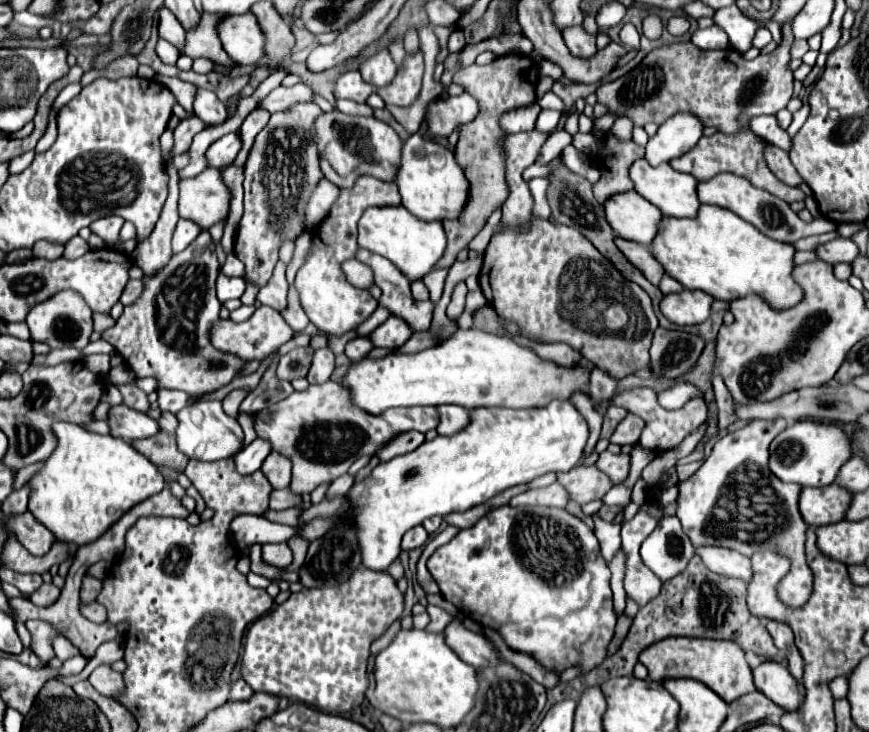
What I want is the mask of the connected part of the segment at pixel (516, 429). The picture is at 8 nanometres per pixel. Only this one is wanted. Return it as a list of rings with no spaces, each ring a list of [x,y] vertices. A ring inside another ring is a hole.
[[[551,401],[547,407],[541,409],[471,409],[471,423],[461,433],[451,437],[437,435],[433,441],[425,441],[411,453],[379,463],[369,477],[357,481],[351,487],[351,491],[347,493],[347,497],[351,499],[347,509],[351,509],[351,519],[355,521],[353,525],[363,565],[373,571],[385,571],[401,553],[403,533],[415,525],[421,525],[427,517],[443,517],[455,511],[471,509],[513,485],[529,483],[549,471],[571,471],[583,457],[587,435],[587,421],[569,401]]]

